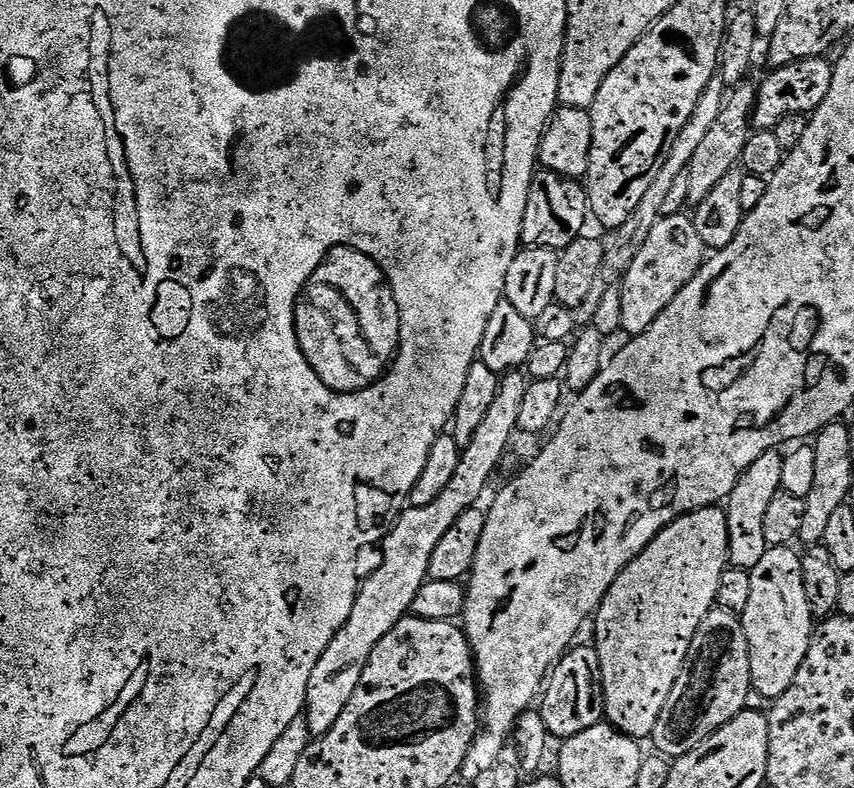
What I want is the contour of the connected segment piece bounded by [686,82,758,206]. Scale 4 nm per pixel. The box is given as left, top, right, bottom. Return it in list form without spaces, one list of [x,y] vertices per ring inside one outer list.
[[[739,83],[727,93],[717,120],[710,126],[709,132],[691,156],[686,169],[686,180],[688,178],[688,196],[693,200],[693,205],[703,203],[710,192],[722,182],[722,178],[726,178],[726,174],[730,174],[741,163],[744,147],[754,132],[752,112],[756,109],[758,88],[755,83],[750,83]]]

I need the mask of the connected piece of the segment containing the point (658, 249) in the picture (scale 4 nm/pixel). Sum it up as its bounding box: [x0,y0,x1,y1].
[621,215,706,337]

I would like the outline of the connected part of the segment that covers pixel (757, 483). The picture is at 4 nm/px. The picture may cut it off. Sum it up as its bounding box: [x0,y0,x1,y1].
[726,450,784,570]

